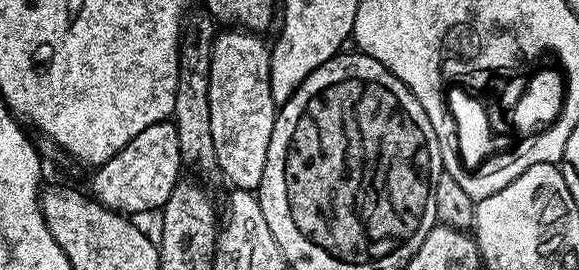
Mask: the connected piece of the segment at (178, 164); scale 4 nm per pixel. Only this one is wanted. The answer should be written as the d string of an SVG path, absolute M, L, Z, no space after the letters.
M167 121L148 125L144 133L136 133L116 157L101 164L90 179L89 194L95 202L110 211L125 213L130 217L139 217L145 211L157 212L163 208L178 181L184 160L180 145L176 141L176 129L173 122Z

